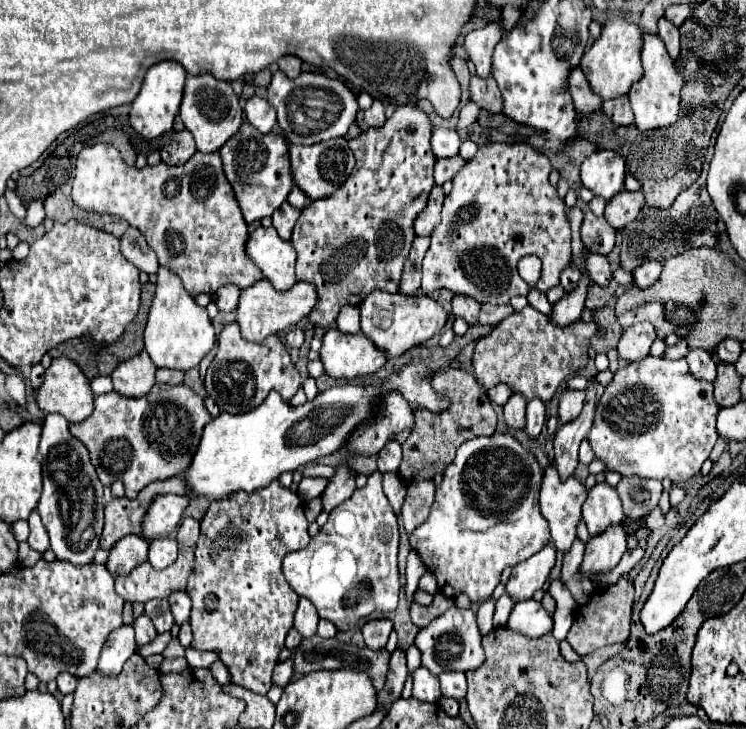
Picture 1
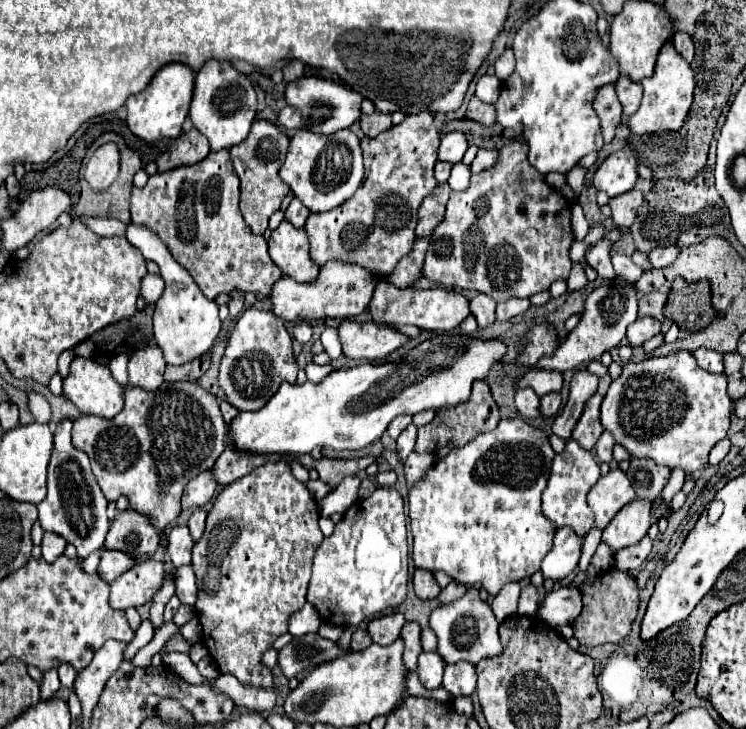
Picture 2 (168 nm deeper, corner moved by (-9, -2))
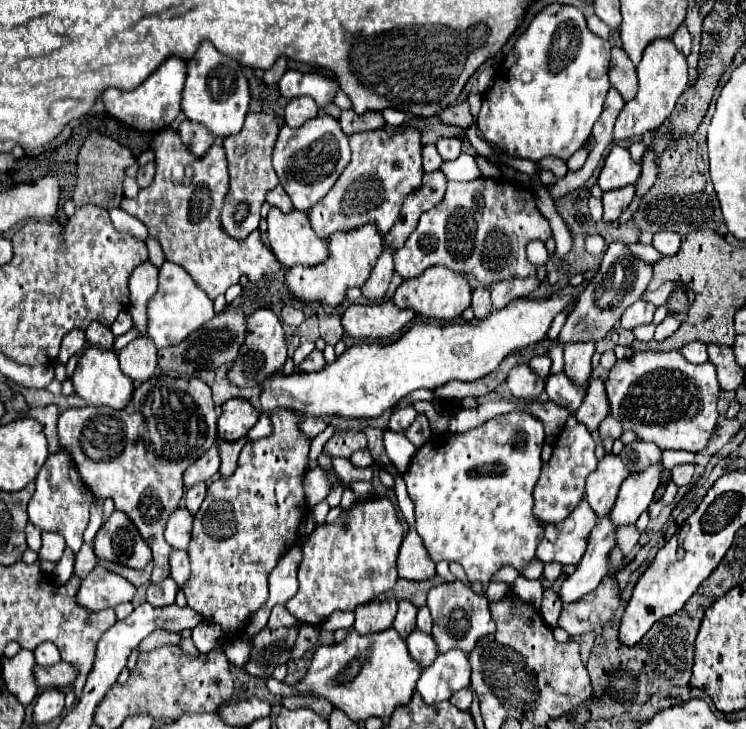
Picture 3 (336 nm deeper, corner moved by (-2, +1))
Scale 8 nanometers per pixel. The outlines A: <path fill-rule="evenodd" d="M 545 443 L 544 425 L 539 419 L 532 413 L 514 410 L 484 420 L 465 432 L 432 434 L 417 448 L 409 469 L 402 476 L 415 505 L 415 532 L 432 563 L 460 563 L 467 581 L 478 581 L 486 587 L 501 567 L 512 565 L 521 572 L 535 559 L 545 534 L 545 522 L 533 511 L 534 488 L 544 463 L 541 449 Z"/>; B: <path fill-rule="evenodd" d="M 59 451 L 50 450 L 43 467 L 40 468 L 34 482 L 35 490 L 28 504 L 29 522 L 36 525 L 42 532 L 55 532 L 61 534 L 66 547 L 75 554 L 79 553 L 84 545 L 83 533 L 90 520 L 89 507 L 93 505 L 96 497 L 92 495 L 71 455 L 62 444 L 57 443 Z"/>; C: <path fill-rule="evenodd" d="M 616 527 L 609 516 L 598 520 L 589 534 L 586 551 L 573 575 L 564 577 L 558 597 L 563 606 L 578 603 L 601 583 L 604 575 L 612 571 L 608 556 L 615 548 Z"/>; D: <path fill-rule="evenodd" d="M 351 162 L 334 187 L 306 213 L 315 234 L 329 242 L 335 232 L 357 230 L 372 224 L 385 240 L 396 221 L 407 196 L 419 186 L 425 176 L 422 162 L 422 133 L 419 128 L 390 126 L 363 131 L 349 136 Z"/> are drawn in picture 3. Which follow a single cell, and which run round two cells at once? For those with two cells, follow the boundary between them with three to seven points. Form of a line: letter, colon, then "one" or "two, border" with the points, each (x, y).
A: one
B: one
C: one
D: one

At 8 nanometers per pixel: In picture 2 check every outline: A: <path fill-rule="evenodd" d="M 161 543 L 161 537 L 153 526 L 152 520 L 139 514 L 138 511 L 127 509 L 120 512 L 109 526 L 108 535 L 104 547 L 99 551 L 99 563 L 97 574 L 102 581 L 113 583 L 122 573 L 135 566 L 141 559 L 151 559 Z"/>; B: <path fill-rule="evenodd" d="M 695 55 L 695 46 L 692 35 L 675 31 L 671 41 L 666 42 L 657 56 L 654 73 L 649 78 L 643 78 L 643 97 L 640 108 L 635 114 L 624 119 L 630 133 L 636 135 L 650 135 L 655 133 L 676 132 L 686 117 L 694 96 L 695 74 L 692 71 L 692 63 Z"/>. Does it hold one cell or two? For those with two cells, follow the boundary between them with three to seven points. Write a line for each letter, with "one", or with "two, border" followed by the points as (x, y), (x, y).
A: two, border (104, 547), (124, 551), (136, 561)
B: two, border (671, 41), (673, 47), (689, 63)

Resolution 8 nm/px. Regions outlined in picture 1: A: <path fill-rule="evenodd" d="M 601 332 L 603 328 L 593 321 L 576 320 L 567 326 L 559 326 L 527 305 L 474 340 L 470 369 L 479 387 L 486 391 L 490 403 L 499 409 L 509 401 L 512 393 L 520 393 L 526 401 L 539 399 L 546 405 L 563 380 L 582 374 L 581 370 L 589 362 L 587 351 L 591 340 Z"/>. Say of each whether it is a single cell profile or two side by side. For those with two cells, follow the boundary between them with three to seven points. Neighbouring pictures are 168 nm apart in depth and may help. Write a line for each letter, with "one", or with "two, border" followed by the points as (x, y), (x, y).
A: two, border (485, 390), (498, 383), (504, 383), (512, 392)

